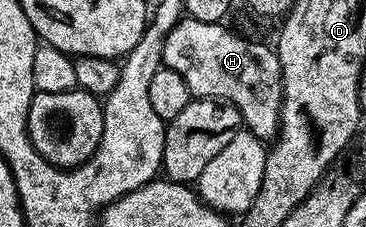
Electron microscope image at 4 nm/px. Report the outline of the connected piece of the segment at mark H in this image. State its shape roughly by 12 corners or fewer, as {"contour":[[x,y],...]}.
{"contour":[[183,18],[161,63],[190,97],[241,111],[262,142],[279,132],[277,53]]}

